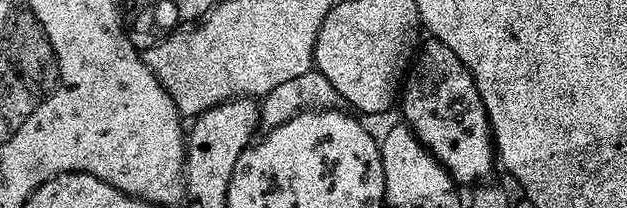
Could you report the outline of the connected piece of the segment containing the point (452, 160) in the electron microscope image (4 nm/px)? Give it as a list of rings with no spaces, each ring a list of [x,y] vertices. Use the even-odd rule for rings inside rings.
[[[429,39],[428,44],[421,47],[417,58],[411,65],[409,74],[404,82],[404,91],[400,102],[406,118],[407,127],[411,128],[419,141],[433,156],[450,172],[455,183],[465,186],[475,185],[490,172],[490,163],[495,163],[496,150],[493,133],[490,131],[490,116],[483,104],[482,93],[477,81],[460,58],[448,46],[436,39]]]

